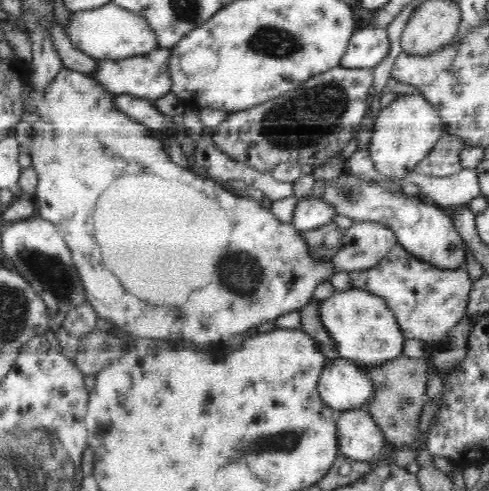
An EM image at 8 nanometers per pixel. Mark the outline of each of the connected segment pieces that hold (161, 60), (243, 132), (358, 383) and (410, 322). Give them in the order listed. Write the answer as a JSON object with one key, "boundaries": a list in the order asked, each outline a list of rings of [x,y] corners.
{"boundaries":[[[[158,47],[148,54],[120,58],[120,60],[96,60],[98,68],[89,76],[100,83],[108,92],[118,94],[130,94],[148,101],[155,101],[172,92],[172,81],[168,71],[168,60],[170,60],[169,48]]],[[[336,66],[320,76],[312,76],[300,84],[300,88],[284,92],[278,98],[272,98],[260,106],[231,113],[223,123],[220,123],[210,133],[213,143],[220,152],[227,154],[232,160],[247,164],[258,172],[273,172],[273,168],[280,162],[298,162],[300,166],[322,166],[334,156],[339,156],[342,146],[356,138],[360,130],[360,122],[367,109],[375,101],[368,98],[368,92],[374,84],[372,68],[346,68]]],[[[345,358],[328,360],[322,369],[317,391],[324,404],[336,411],[365,408],[373,395],[367,370]]],[[[399,245],[376,265],[368,271],[348,273],[351,287],[383,298],[396,317],[405,340],[422,341],[424,346],[445,343],[452,328],[464,318],[468,293],[473,288],[467,270],[452,271],[434,267],[414,258]]]]}

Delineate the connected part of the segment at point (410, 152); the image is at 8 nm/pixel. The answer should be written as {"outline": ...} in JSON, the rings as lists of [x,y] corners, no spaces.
{"outline":[[[419,94],[392,97],[375,118],[374,131],[368,151],[374,161],[375,172],[386,178],[406,178],[414,167],[434,148],[446,127],[436,109]]]}

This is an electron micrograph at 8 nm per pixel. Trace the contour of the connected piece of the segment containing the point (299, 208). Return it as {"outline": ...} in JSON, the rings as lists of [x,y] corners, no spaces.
{"outline":[[[311,196],[302,197],[300,203],[295,207],[293,226],[296,231],[307,232],[319,230],[325,225],[334,223],[334,218],[339,213],[326,201],[316,200]]]}

